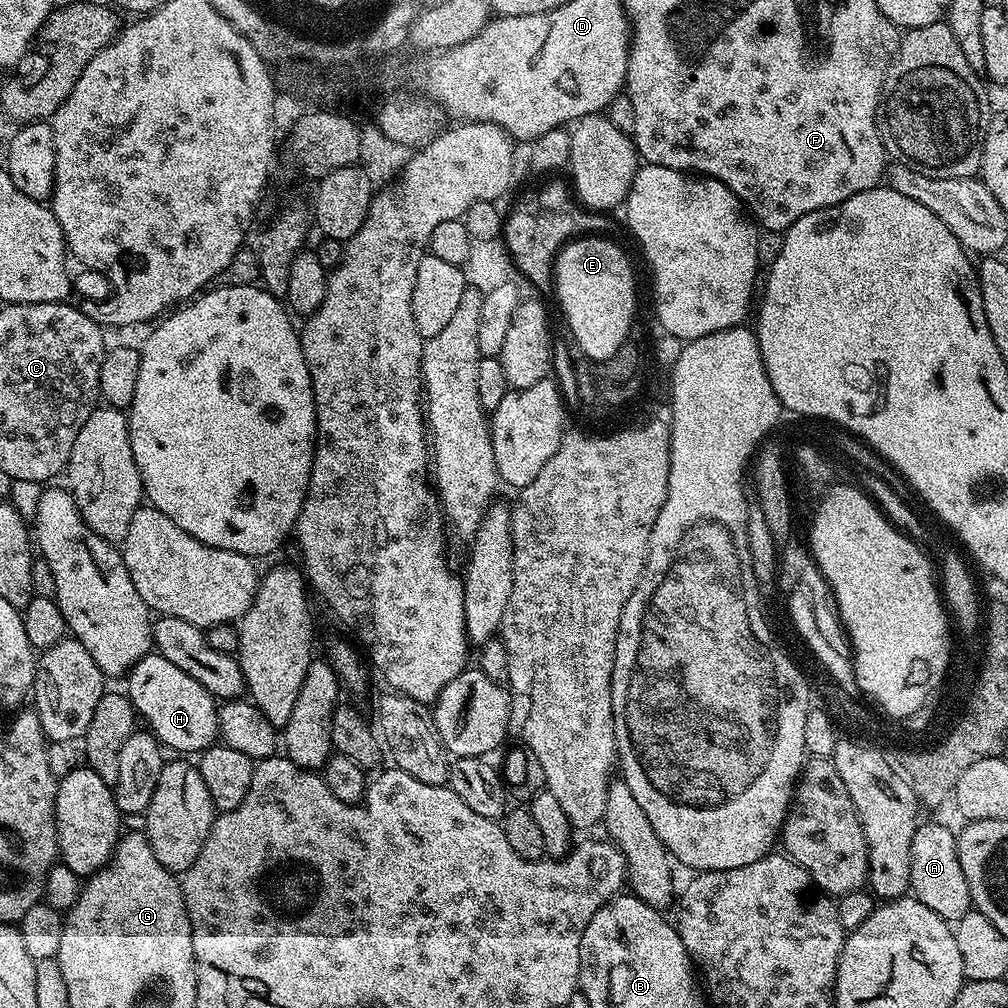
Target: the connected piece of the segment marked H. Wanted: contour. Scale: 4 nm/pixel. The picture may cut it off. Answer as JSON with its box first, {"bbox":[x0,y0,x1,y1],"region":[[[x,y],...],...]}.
{"bbox":[127,654,220,754],"region":[[[159,654],[143,656],[127,673],[127,680],[128,699],[165,749],[173,748],[176,754],[199,754],[217,743],[220,731],[217,701],[190,674],[178,670],[174,662]]]}

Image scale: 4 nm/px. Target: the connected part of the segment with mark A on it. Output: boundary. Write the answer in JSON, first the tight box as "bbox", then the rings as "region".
{"bbox":[910,823,974,922],"region":[[[921,823],[910,846],[911,895],[949,922],[961,920],[974,908],[966,874],[962,874],[962,862],[958,862],[956,838],[957,833],[944,824]]]}

